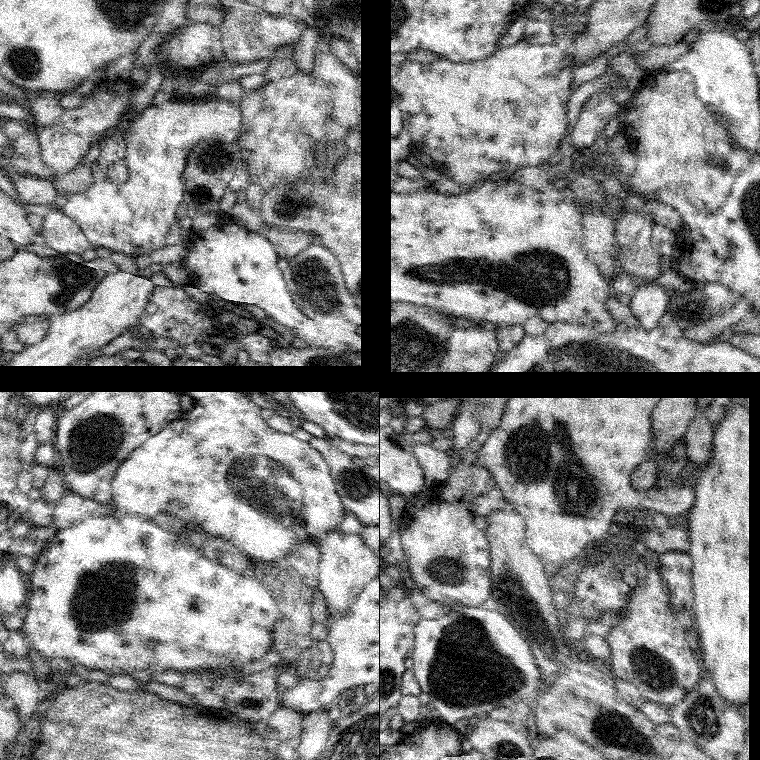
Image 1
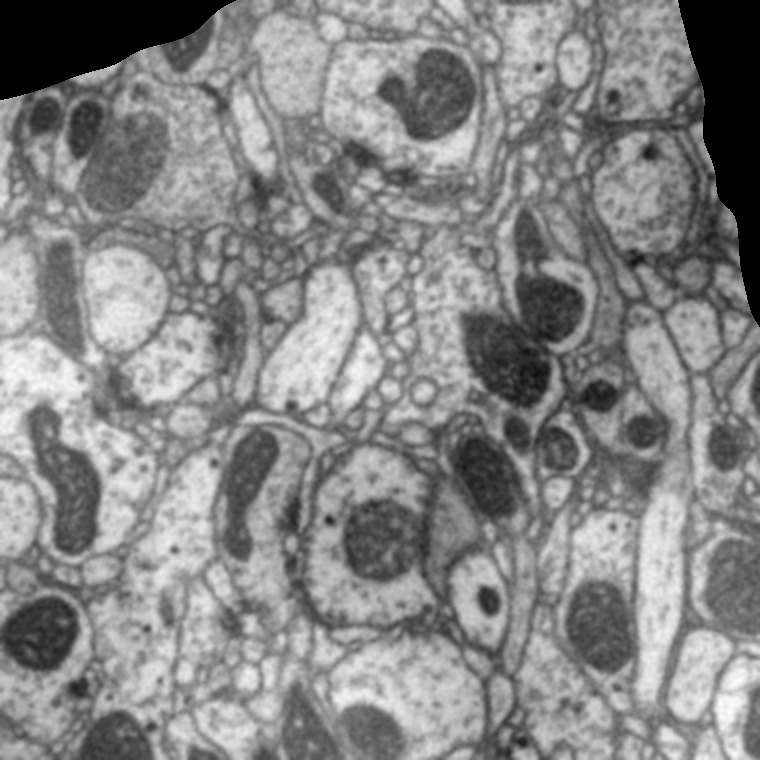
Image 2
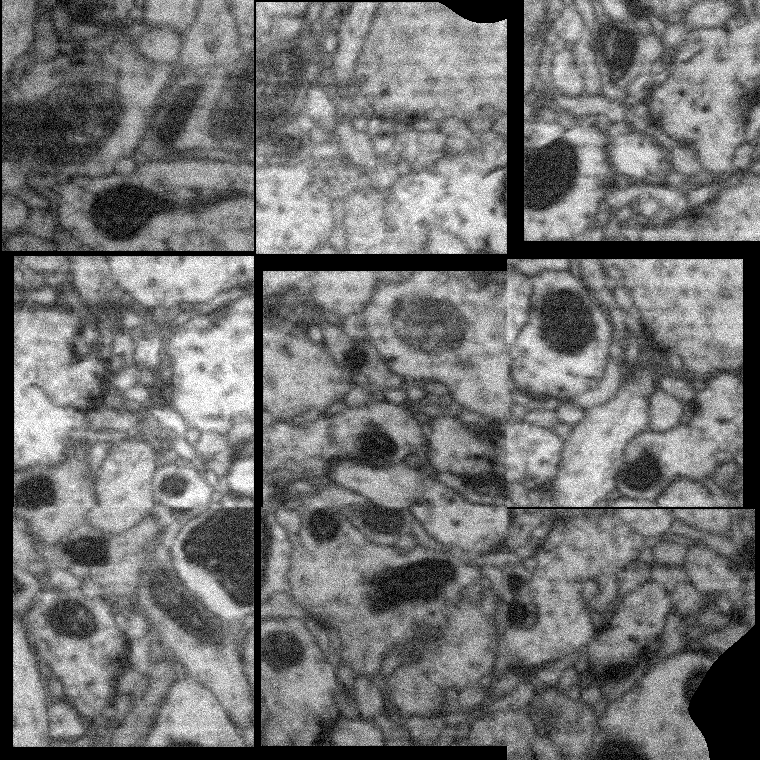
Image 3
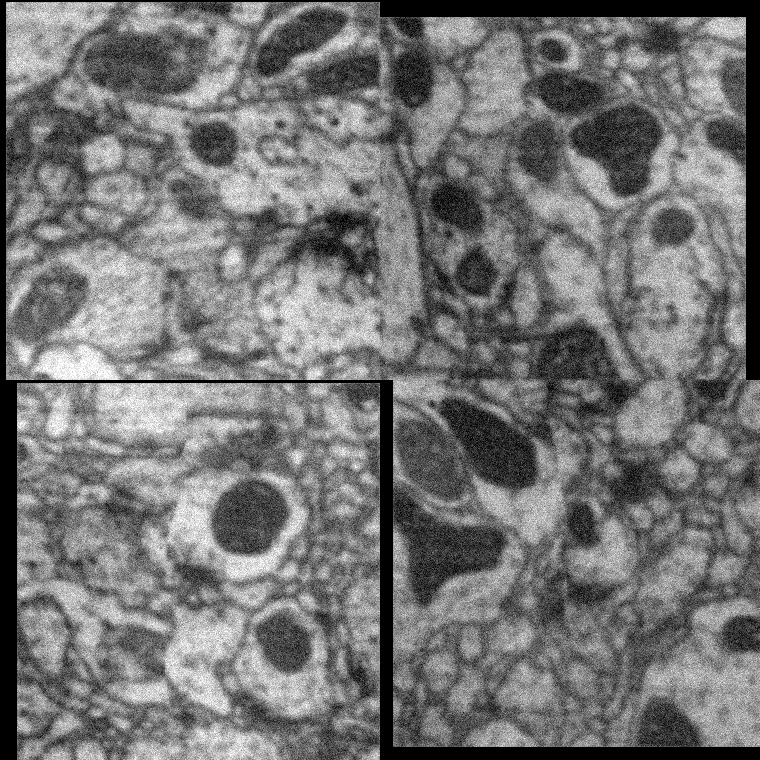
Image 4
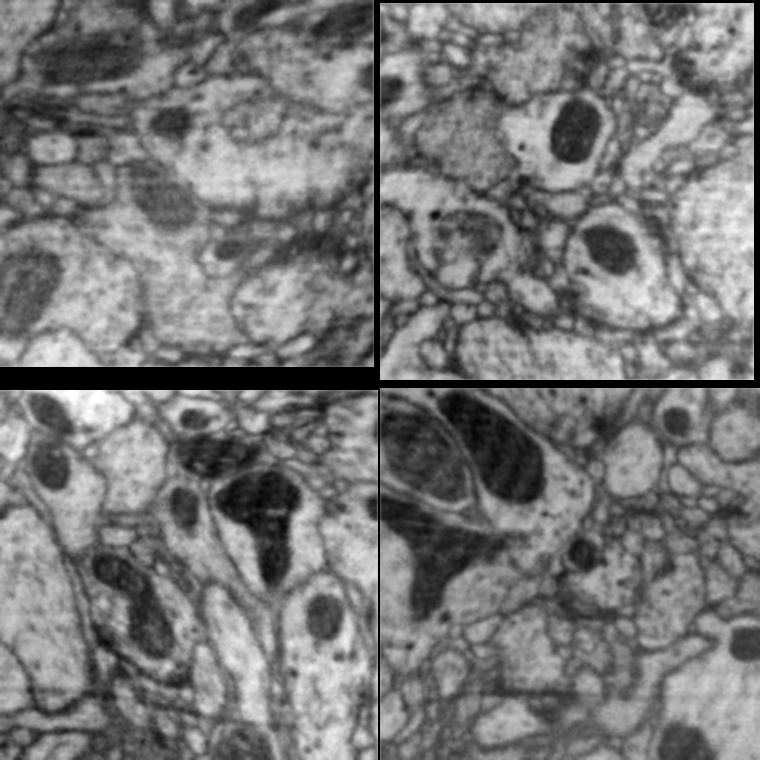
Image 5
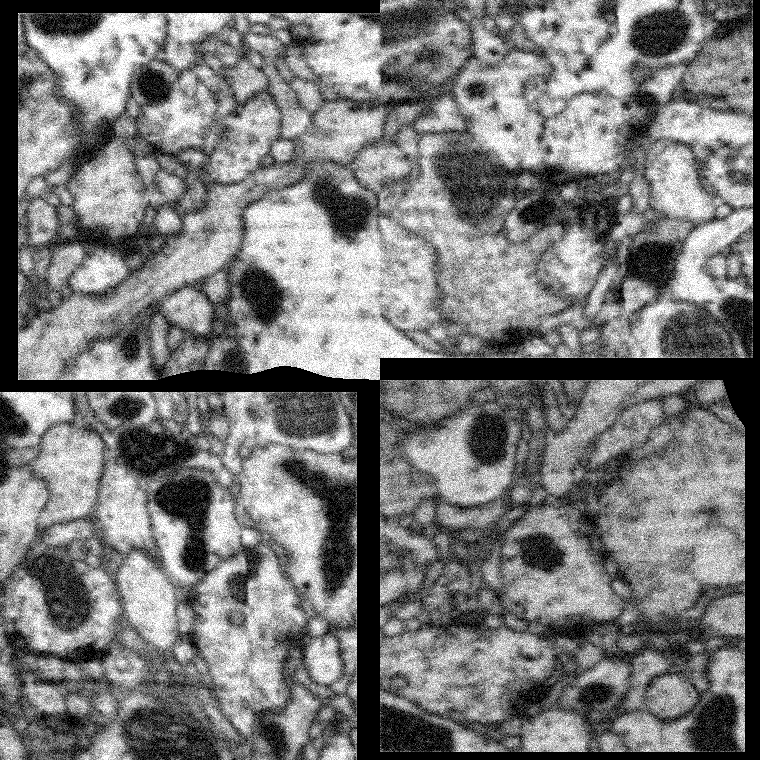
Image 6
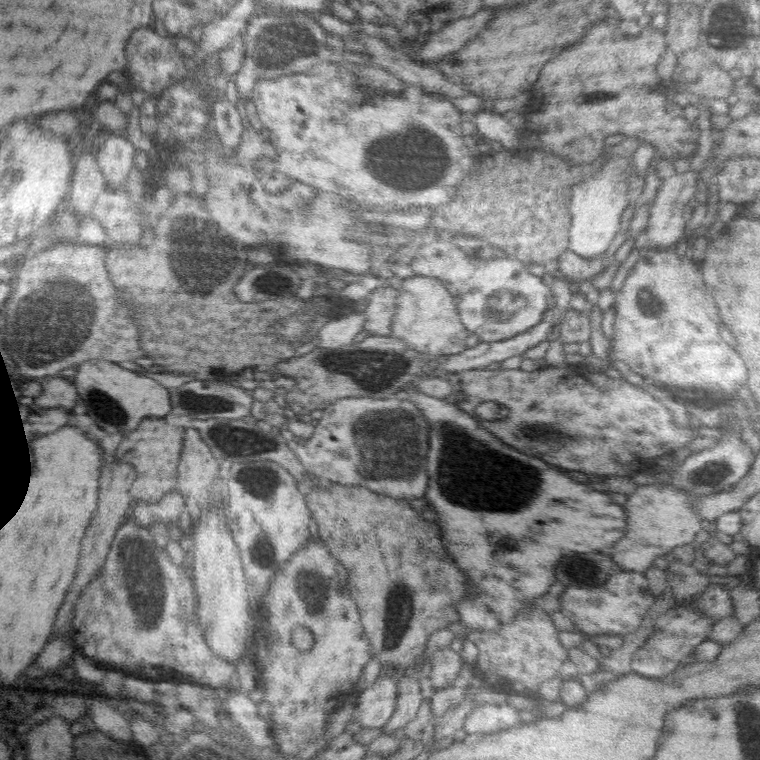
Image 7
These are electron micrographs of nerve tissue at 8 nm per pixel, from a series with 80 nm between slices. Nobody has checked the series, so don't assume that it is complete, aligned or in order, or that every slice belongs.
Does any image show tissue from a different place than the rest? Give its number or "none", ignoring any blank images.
2

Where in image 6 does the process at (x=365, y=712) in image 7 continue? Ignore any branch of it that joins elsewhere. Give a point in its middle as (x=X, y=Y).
(x=323, y=660)

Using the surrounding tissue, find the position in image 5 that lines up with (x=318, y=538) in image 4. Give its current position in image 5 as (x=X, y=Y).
(x=633, y=143)

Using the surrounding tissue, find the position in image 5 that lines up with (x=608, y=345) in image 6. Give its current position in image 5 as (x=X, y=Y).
(x=306, y=398)

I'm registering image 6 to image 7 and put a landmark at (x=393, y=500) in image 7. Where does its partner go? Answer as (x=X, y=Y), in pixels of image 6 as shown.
(x=318, y=461)

